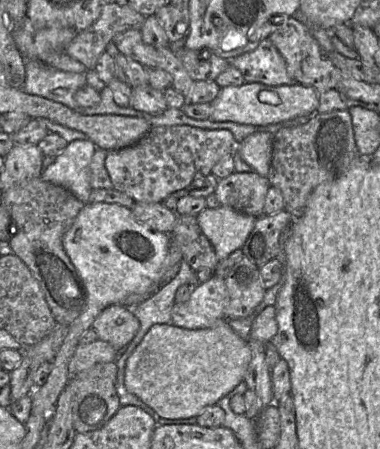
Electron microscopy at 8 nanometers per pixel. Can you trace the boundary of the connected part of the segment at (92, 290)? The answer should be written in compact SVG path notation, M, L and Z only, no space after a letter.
M88 203L80 210L62 239L63 248L87 292L83 312L70 324L67 336L52 362L44 385L33 393L31 414L48 416L71 376L68 365L82 333L107 307L119 305L129 295L154 295L160 288L160 270L172 239L139 221L129 208L118 204Z

